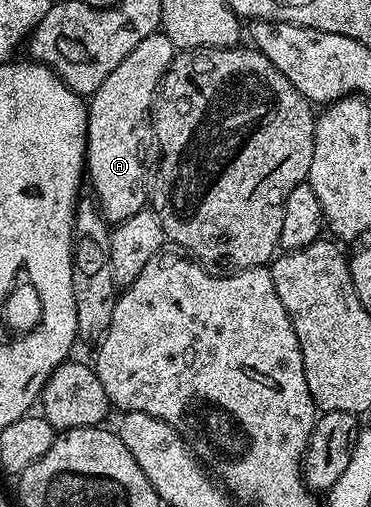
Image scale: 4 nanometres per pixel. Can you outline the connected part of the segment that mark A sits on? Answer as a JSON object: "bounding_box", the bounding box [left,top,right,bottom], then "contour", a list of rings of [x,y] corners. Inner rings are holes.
{"bounding_box":[85,33,175,224],"contour":[[[163,33],[143,37],[111,74],[107,81],[95,89],[95,93],[88,96],[87,106],[89,120],[87,121],[87,145],[85,146],[85,170],[87,179],[93,182],[92,194],[95,202],[101,208],[102,215],[110,224],[122,223],[127,217],[146,210],[147,207],[147,175],[145,179],[145,142],[151,139],[151,116],[155,111],[155,100],[159,94],[161,79],[165,76],[165,70],[171,65],[175,48],[172,41]]]}

